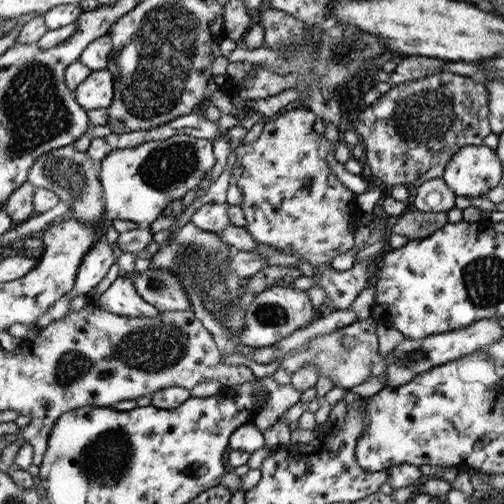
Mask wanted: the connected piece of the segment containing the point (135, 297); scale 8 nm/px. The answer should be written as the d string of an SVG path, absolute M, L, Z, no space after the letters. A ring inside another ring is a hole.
M122 273L113 280L94 305L105 312L129 318L156 317L159 312L135 292L131 277Z

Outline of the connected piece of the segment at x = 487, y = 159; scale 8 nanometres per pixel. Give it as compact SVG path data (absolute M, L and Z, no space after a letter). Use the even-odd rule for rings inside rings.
M483 145L464 146L452 154L446 162L442 170L442 179L453 194L465 198L479 198L479 196L484 197L488 190L497 186L501 173L502 166L494 149Z

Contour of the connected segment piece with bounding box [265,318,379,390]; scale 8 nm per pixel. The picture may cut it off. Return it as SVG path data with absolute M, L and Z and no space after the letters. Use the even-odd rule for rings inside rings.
M371 318L356 320L326 335L315 337L309 341L309 349L301 349L299 353L285 357L272 375L265 377L287 385L290 382L290 376L297 370L301 370L305 363L309 363L314 366L313 370L317 370L318 375L329 376L335 387L348 390L352 386L357 386L368 378L371 374L371 364L379 357L375 326L376 321Z

